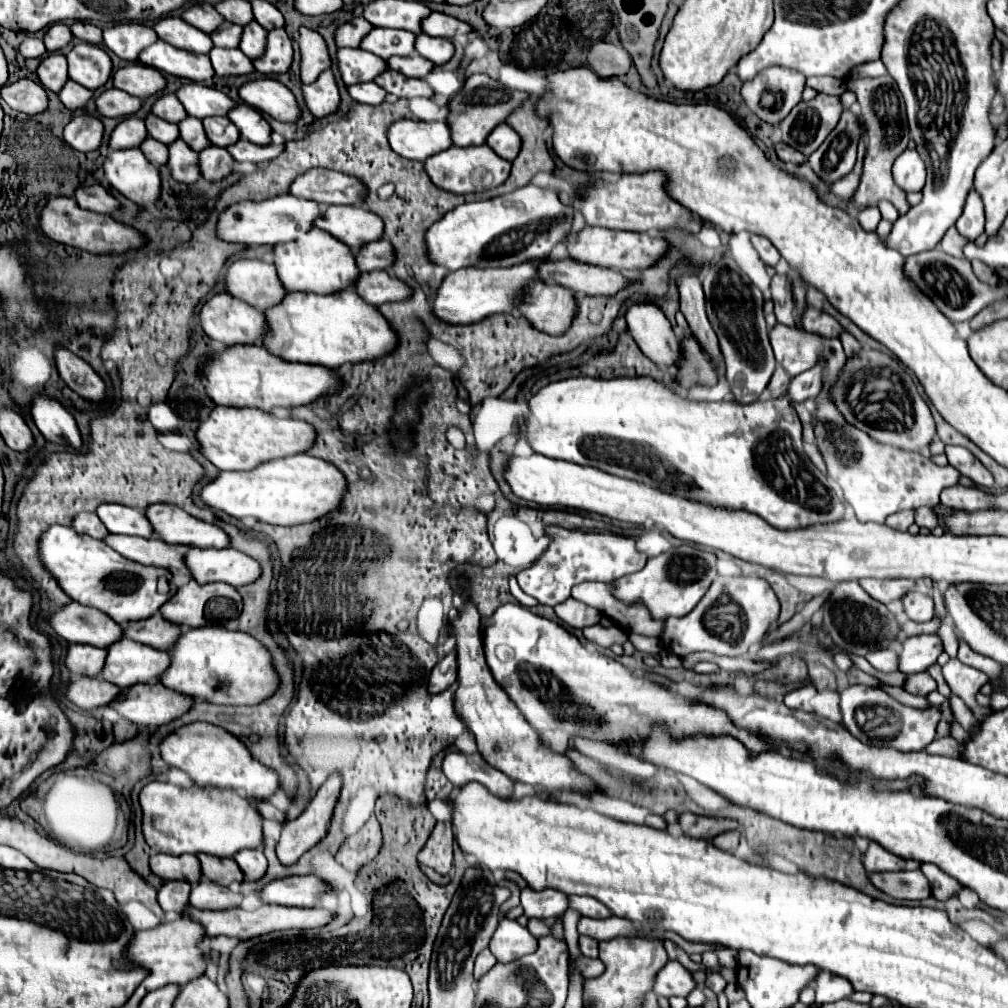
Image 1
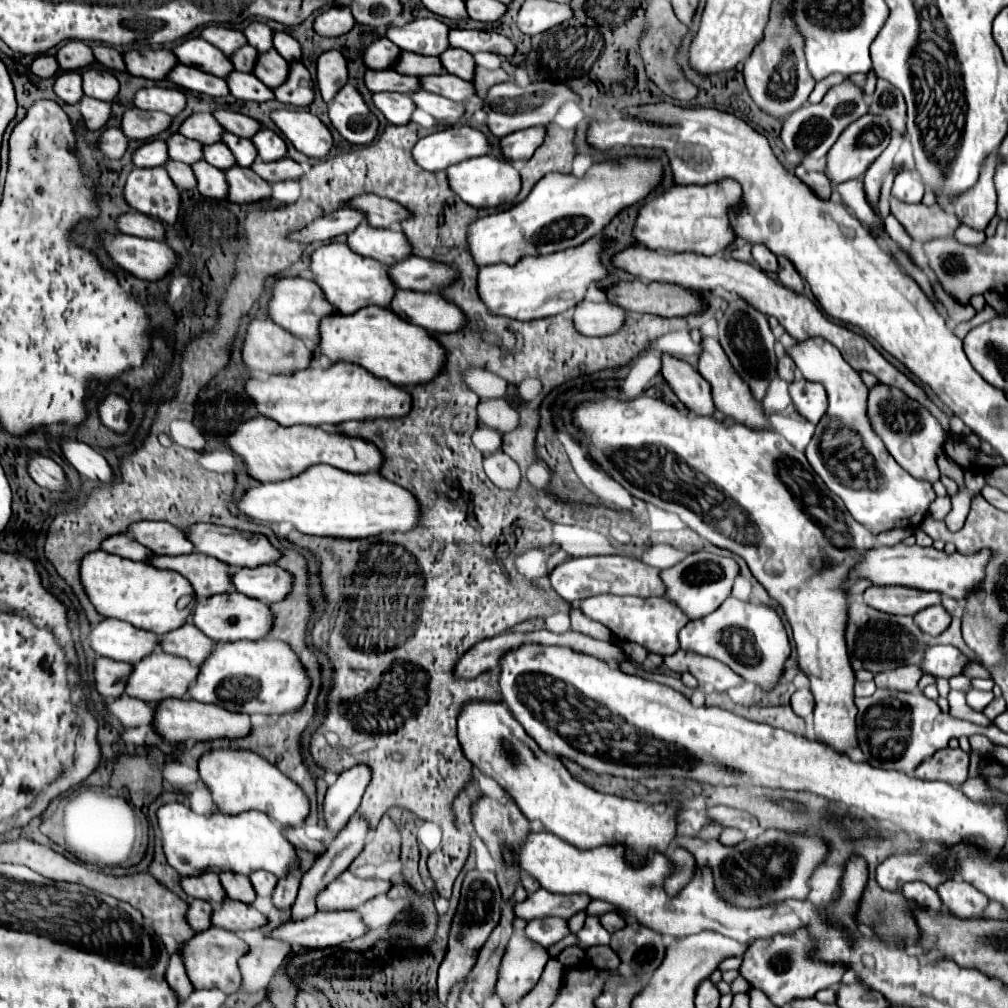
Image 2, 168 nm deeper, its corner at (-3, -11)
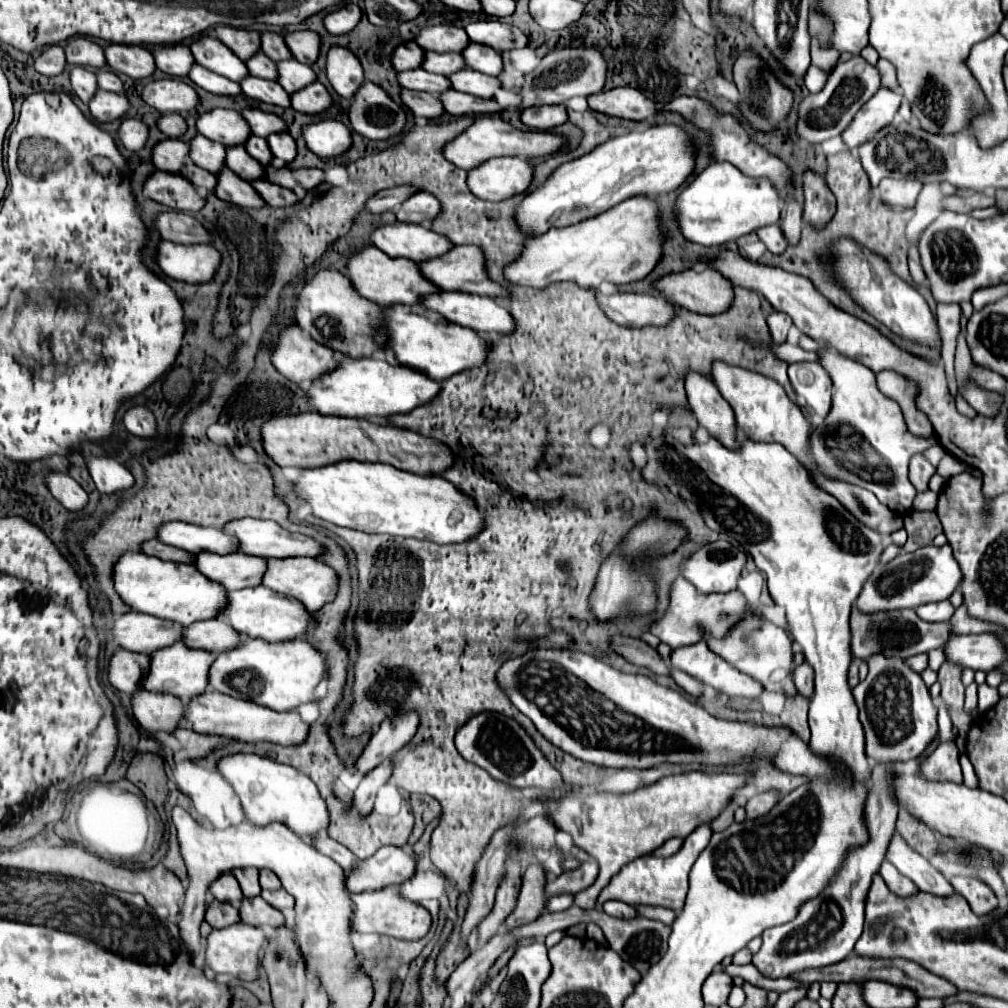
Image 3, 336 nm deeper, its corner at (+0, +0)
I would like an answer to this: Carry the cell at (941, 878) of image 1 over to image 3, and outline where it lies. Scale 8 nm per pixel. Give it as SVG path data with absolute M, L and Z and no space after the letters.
M955 876L949 882L955 888L955 892L961 894L969 902L969 906L975 914L983 916L983 914L991 912L997 906L997 898L995 898L993 890L985 882L981 882L979 878Z

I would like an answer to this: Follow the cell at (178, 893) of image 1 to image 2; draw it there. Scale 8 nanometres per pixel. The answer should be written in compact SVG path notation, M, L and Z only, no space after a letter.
M194 899L194 901L190 901L190 909L188 909L186 917L198 933L208 931L212 927L212 905L202 899Z

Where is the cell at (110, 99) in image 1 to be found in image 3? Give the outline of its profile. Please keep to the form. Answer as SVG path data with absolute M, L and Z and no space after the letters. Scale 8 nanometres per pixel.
M169 112L169 114L159 114L157 118L157 128L167 134L169 138L177 138L181 136L185 130L187 130L187 124L185 120L181 118L181 114L177 112Z

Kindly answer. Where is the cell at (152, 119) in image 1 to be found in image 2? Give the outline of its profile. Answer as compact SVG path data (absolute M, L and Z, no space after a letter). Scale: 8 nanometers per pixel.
M176 133L176 135L172 135L168 139L168 149L170 149L168 151L170 159L182 161L186 165L194 165L194 163L204 159L202 143L200 141L192 141L192 139L188 139L188 137L180 135L180 133Z

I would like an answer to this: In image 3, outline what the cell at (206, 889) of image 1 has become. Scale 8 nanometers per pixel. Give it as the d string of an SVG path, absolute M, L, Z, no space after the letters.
M255 896L251 900L243 898L239 906L239 918L243 924L249 924L249 926L269 924L271 928L279 928L285 924L285 916L273 906L269 906L261 896Z

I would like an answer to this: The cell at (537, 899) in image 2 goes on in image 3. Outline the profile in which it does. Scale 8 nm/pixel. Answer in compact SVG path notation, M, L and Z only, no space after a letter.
M585 862L579 870L571 874L561 874L553 880L547 880L547 896L559 896L559 894L577 894L585 888L589 888L599 874L599 868L595 862Z

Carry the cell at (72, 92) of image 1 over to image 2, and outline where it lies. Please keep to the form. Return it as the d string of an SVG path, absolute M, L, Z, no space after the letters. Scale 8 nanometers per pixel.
M82 97L80 101L80 113L84 117L84 123L88 129L96 131L102 129L106 125L106 121L112 115L112 103L106 101L98 101L92 97Z

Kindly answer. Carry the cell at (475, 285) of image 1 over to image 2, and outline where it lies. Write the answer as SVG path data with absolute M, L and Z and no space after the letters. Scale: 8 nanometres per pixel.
M596 235L584 245L562 249L558 253L542 257L522 257L516 265L488 265L480 269L478 293L488 309L496 315L514 317L520 321L542 319L558 313L572 313L572 309L584 299L588 287L598 285L606 279L608 269L602 263L602 251L606 249L606 239Z

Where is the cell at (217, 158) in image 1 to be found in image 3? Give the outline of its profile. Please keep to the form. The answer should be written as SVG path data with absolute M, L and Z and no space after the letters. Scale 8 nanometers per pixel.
M257 178L257 180L251 180L251 184L255 186L255 190L259 192L259 196L269 204L269 206L293 206L299 202L299 198L289 190L289 188L283 188L275 182L269 182L267 178Z

